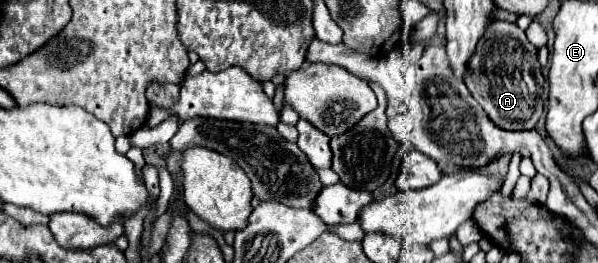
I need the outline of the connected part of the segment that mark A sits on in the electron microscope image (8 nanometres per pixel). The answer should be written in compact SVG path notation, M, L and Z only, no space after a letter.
M496 21L486 31L486 37L478 43L478 53L470 59L470 81L466 81L466 85L488 117L502 129L534 129L544 113L544 75L536 47L530 45L524 31L514 23Z

